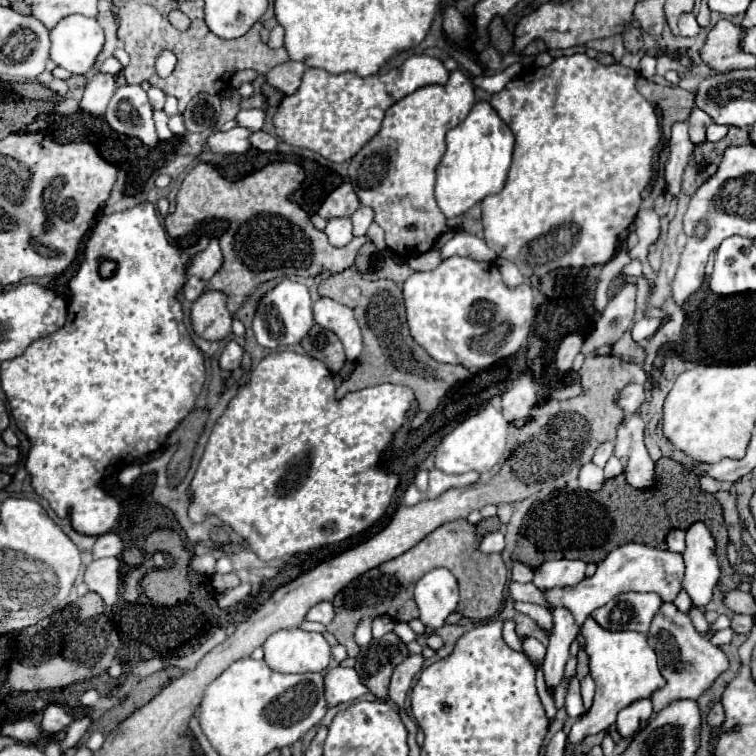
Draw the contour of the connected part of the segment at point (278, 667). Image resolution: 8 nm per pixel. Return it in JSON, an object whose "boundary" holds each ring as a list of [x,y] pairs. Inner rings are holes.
{"boundary":[[[299,628],[293,630],[281,630],[263,644],[265,652],[265,662],[271,670],[275,672],[285,672],[285,674],[305,674],[305,672],[323,672],[329,666],[331,660],[331,646],[319,632],[303,632]]]}

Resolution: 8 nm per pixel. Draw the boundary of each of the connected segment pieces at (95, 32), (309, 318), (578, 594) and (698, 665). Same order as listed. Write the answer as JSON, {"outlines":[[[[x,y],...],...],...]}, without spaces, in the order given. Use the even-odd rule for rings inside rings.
{"outlines":[[[[65,16],[49,30],[51,60],[71,74],[85,74],[103,48],[103,28],[95,18]]],[[[283,280],[273,290],[269,290],[259,300],[257,314],[253,318],[255,340],[265,348],[299,344],[311,326],[313,326],[313,302],[309,298],[309,290],[305,284],[299,284],[293,280]]],[[[629,542],[609,552],[607,558],[599,562],[597,572],[591,578],[581,580],[577,586],[551,588],[551,590],[545,590],[543,594],[545,594],[545,600],[549,602],[549,610],[567,608],[573,612],[577,624],[581,626],[581,622],[585,622],[585,618],[591,616],[593,610],[605,606],[609,600],[613,600],[617,594],[623,594],[623,592],[655,592],[655,594],[661,594],[665,602],[673,602],[681,590],[683,572],[685,572],[685,564],[681,554]]],[[[675,604],[661,606],[659,614],[651,622],[651,630],[647,634],[647,640],[657,654],[659,670],[667,682],[663,688],[659,688],[651,694],[651,702],[653,702],[655,712],[659,712],[661,708],[665,708],[669,702],[675,702],[675,700],[683,700],[683,698],[697,700],[729,668],[727,654],[721,648],[713,646],[707,638],[703,638],[695,630],[695,626],[691,624],[689,616],[679,612],[675,608]]]]}

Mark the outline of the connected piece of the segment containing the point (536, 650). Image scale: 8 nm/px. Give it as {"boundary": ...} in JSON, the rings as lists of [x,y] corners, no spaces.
{"boundary":[[[525,638],[525,640],[523,640],[523,650],[525,650],[525,654],[533,660],[533,664],[543,666],[543,658],[545,658],[547,648],[545,648],[539,640],[535,640],[535,638]]]}

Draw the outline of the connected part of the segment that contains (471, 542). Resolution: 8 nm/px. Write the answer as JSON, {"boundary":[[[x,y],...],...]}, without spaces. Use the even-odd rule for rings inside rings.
{"boundary":[[[455,520],[439,526],[435,532],[425,536],[417,546],[405,554],[373,568],[345,586],[333,600],[335,618],[327,630],[343,644],[349,652],[349,658],[355,658],[357,652],[351,652],[351,636],[357,626],[359,616],[389,616],[395,622],[409,622],[417,618],[417,604],[413,600],[413,586],[417,580],[433,568],[447,568],[459,582],[459,612],[473,620],[487,620],[503,606],[503,588],[507,584],[507,568],[501,560],[501,554],[479,552],[481,536],[477,536],[475,526],[465,520]]]}

